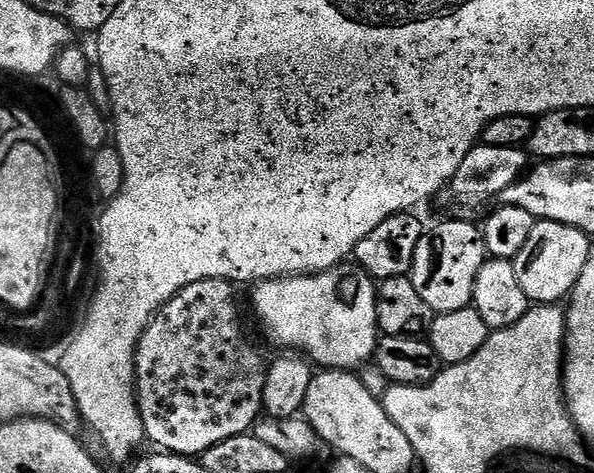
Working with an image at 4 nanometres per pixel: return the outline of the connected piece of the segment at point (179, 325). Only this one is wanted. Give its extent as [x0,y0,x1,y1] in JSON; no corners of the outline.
[137,279,269,457]

